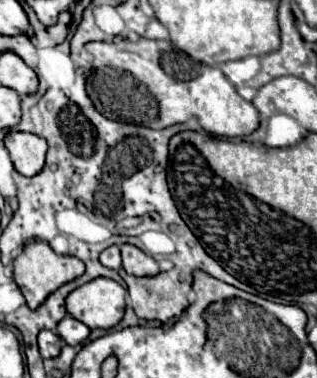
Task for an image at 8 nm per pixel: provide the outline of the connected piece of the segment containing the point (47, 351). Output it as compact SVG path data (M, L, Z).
M43 329L39 333L39 337L37 337L37 343L39 343L39 353L45 359L47 357L55 357L61 351L61 339L59 339L59 335L55 335L55 331Z

